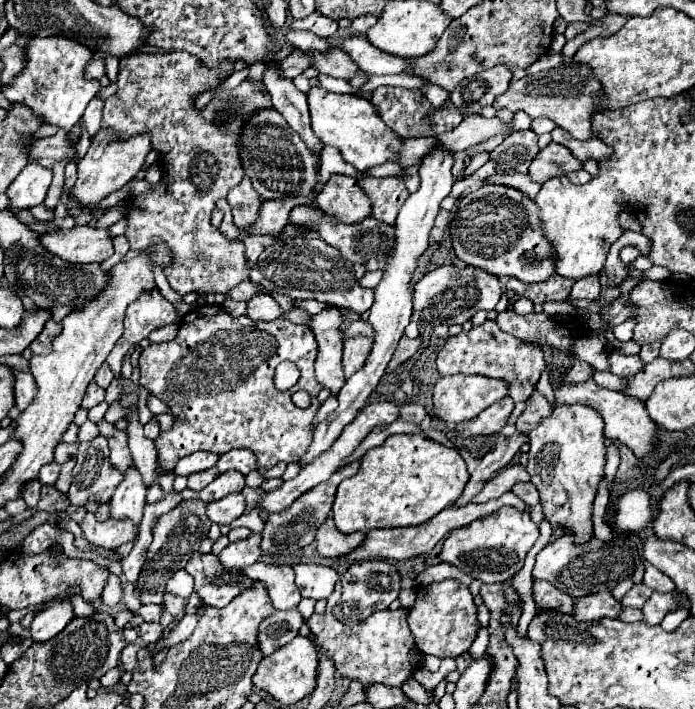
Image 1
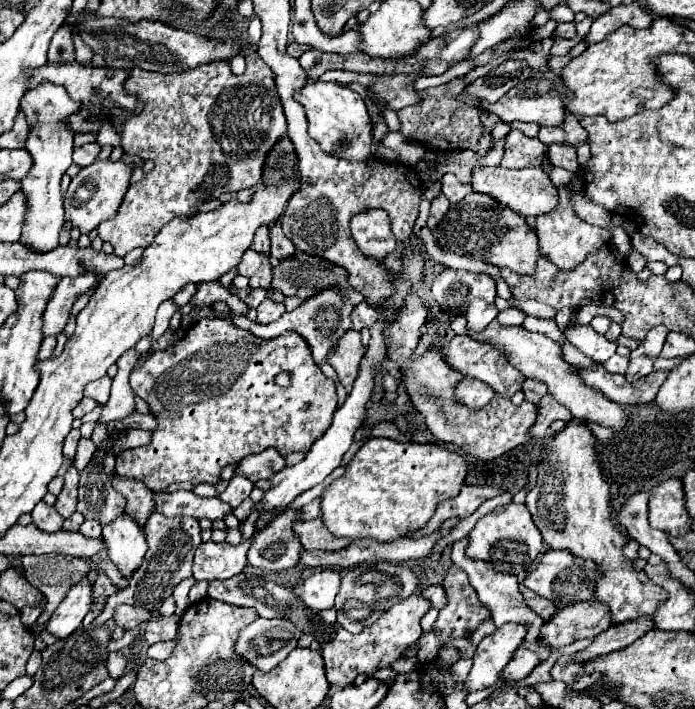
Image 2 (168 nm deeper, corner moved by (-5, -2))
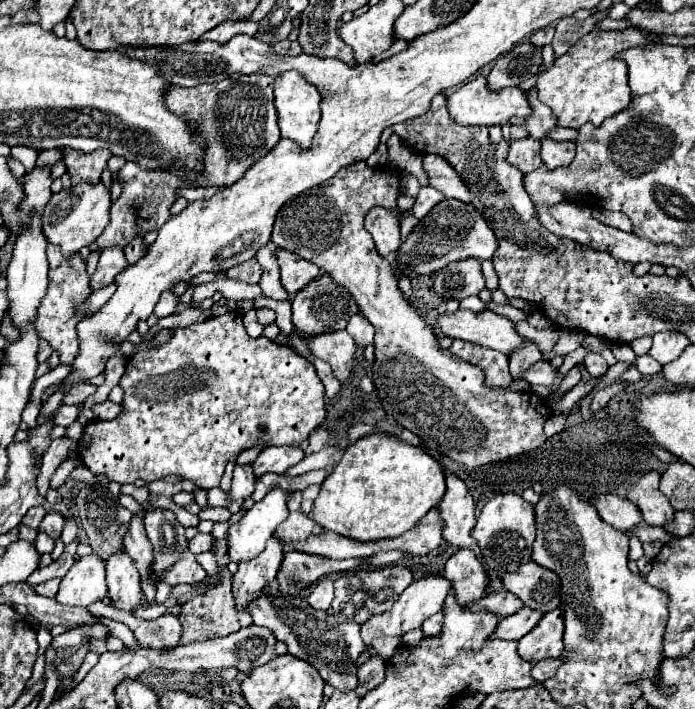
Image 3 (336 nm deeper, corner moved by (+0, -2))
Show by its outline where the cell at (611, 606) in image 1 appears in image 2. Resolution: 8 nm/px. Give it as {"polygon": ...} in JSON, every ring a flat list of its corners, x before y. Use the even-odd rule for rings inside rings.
{"polygon":[[579,602,575,606,561,608,543,624,539,644,561,648,581,638,595,638,609,626,607,606,599,606,597,602]]}

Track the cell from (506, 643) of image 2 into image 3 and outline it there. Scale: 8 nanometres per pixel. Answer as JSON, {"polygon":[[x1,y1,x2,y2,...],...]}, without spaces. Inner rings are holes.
{"polygon":[[522,608,520,612,502,618,500,624,496,626,492,638,502,638,502,640,520,640,522,636,526,636,542,618,542,614,538,614,536,610,530,608]]}

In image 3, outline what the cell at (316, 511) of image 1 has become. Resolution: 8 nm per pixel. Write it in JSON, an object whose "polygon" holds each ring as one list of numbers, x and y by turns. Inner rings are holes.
{"polygon":[[272,536,264,552,260,552,250,562,242,562,238,566,238,572,232,578,232,592,240,610,244,610,246,604,264,588,264,584,278,574,282,554,282,542,278,540,278,536]]}

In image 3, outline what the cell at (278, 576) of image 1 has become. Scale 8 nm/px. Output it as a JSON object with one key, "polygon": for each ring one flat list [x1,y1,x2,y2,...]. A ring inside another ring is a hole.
{"polygon":[[430,576,430,578,422,578,422,580,414,582,414,584,410,584,400,594,400,598,394,602,394,606,388,612,384,612,380,616,374,616,366,624,362,624,362,638,372,640,372,636,374,638,380,638,380,636,404,636,406,632,420,628,422,622,428,616,436,614,442,608,448,590,450,590,450,582,446,578,442,578,442,576],[370,632,374,632,374,634,370,634]]}

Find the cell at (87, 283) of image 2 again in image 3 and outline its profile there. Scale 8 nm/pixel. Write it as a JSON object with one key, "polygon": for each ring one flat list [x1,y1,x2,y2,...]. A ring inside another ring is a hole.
{"polygon":[[114,246,114,248,108,248,108,250,102,250,100,254,100,260,98,260,98,268,96,272,90,276,90,290,96,292,108,284,114,282,114,276,126,268,128,262,124,258,124,252,120,246]]}

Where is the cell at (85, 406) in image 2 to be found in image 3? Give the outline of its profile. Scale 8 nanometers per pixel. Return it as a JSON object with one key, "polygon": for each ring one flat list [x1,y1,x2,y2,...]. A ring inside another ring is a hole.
{"polygon":[[60,406,54,414,54,422,60,426,70,426,72,422,76,422,78,414,80,414,78,406]]}

